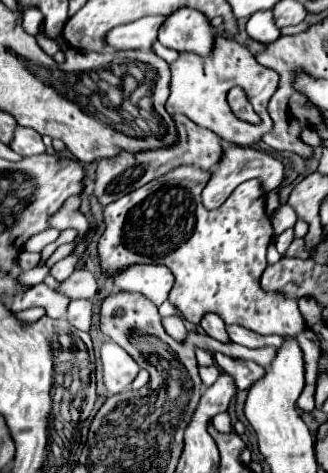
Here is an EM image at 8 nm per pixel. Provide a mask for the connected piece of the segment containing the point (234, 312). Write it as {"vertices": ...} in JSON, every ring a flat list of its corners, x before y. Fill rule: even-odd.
{"vertices":[[179,166,163,174,163,178,155,178,147,182,147,186,141,186,139,190,133,190,131,194,125,194,123,198,107,204,103,208,105,232,97,244,101,272,113,278,115,274,133,264,163,264,171,270,175,278,173,288,169,290,169,302,179,308,181,316,187,322,199,324,205,314,213,312,223,318,225,324,239,324,257,334,297,336,299,332,307,330,297,300,287,298,282,293,265,292,259,286,259,278,267,268,267,246,273,236,273,226,265,212,267,194,261,190,261,182,243,182,235,188,235,192,219,210,207,210,201,204,201,192,203,184,207,184,209,178,209,170,199,170,195,166]]}

